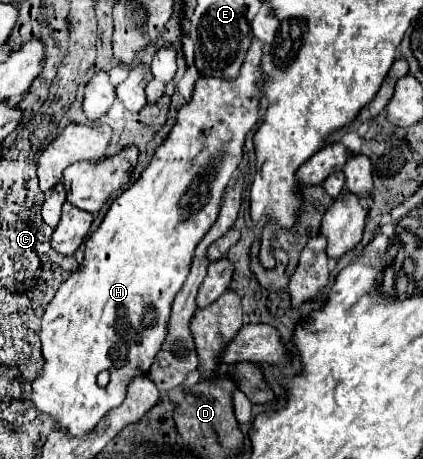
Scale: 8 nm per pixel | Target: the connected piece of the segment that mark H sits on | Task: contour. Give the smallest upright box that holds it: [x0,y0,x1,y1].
[32,39,264,435]

